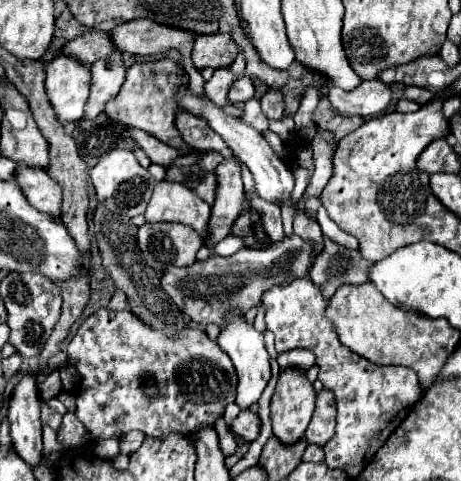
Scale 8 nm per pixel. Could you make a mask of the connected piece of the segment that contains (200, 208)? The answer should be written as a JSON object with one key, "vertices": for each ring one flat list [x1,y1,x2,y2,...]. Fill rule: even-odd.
{"vertices":[[166,180,158,182,152,200,144,212,144,218,146,222,188,224,204,238,204,246,208,246,214,252,214,246,206,242,210,206,202,202,192,190,186,190,186,186,182,184,166,182]]}

